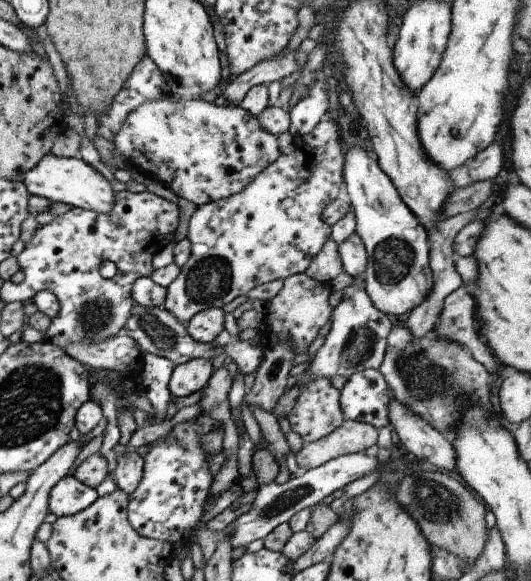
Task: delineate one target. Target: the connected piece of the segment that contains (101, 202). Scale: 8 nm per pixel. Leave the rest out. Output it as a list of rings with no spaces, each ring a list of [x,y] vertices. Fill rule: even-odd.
[[[51,153],[41,157],[35,167],[27,170],[20,180],[31,196],[39,196],[51,203],[57,201],[57,203],[65,203],[73,208],[87,209],[95,213],[109,213],[114,200],[120,196],[111,189],[105,177],[80,158],[59,157]]]

